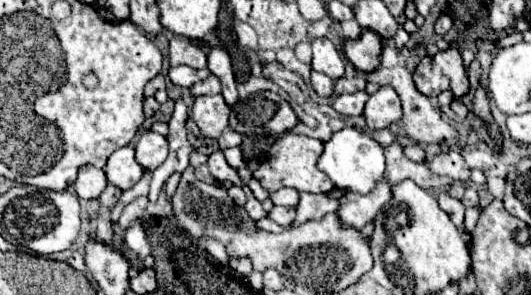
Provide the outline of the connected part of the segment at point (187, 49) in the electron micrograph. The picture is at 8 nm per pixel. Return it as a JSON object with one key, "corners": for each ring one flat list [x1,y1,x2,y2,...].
{"corners":[[172,37,170,39,170,65,188,65,188,67,206,67,206,53,194,45,190,39]]}

